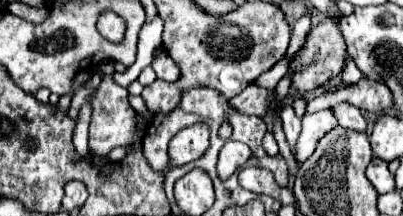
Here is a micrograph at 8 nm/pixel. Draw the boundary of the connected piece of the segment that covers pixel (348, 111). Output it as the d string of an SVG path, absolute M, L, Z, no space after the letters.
M342 102L338 106L332 106L332 112L334 112L340 126L352 128L352 130L358 130L358 132L366 130L366 120L364 120L362 112L356 106L352 106L350 102Z

